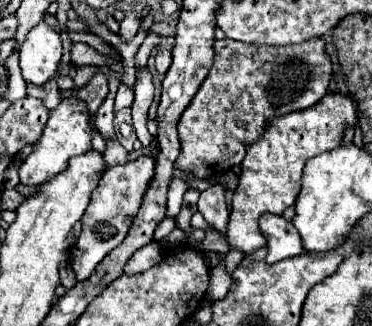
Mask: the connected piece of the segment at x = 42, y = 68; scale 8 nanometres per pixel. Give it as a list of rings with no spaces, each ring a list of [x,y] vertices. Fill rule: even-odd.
[[[40,20],[26,34],[26,40],[22,42],[18,54],[22,78],[26,80],[26,84],[42,86],[58,72],[58,64],[62,58],[60,34],[50,24]]]

